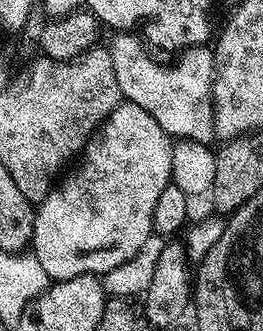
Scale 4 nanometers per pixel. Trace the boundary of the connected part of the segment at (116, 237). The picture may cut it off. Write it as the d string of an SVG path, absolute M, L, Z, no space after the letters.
M123 103L117 105L109 113L98 130L90 136L90 142L86 144L86 148L82 150L80 160L77 162L77 165L79 164L78 170L71 177L63 176L51 189L50 194L37 206L34 214L32 255L38 260L40 267L44 267L44 271L51 279L55 282L62 282L70 280L74 276L84 276L86 274L103 275L112 271L114 267L120 267L125 261L132 260L138 252L146 247L147 242L151 240L154 233L153 212L156 208L156 201L163 194L164 189L172 184L172 153L173 144L170 134L164 131L164 127L160 127L160 123L156 123L156 119L152 119L152 115L148 115L148 111L144 111L144 107Z

